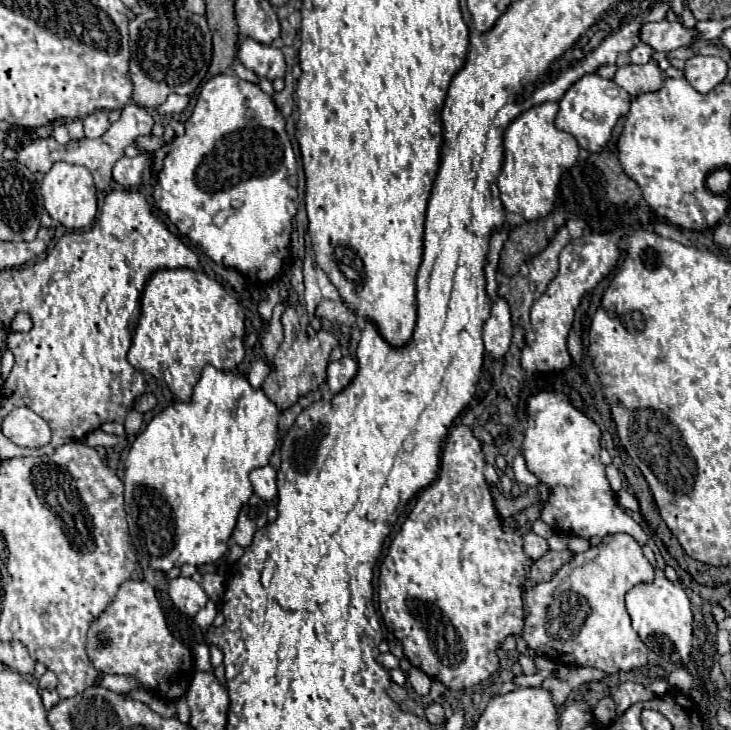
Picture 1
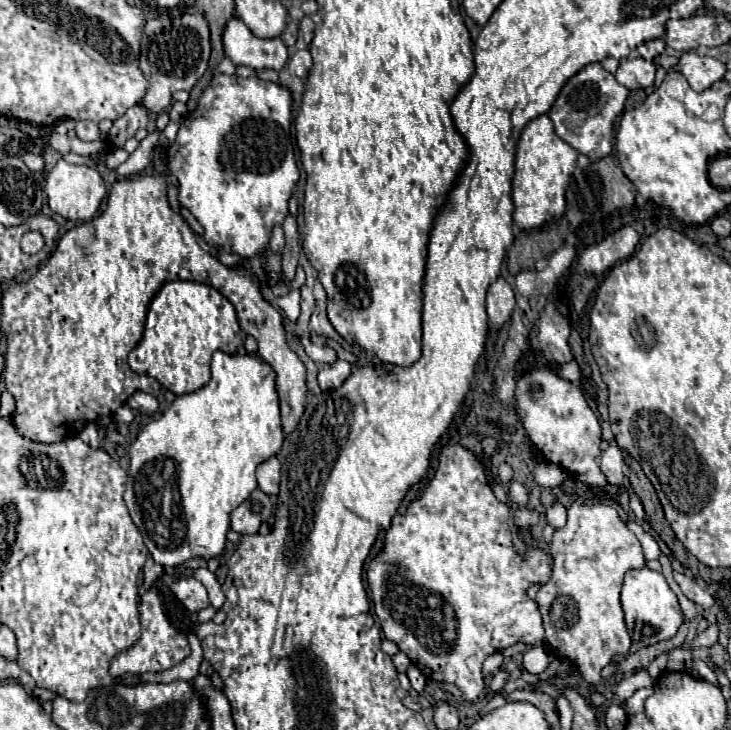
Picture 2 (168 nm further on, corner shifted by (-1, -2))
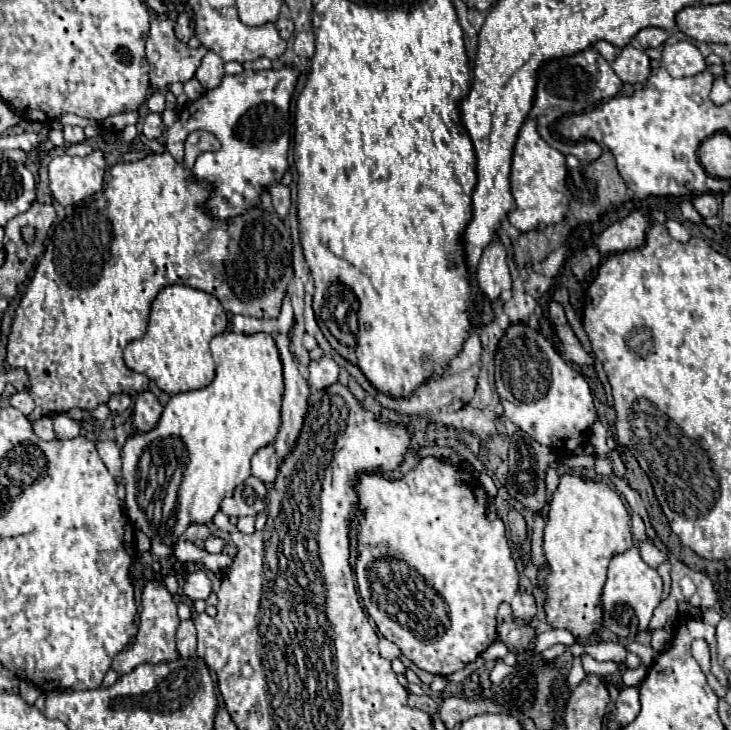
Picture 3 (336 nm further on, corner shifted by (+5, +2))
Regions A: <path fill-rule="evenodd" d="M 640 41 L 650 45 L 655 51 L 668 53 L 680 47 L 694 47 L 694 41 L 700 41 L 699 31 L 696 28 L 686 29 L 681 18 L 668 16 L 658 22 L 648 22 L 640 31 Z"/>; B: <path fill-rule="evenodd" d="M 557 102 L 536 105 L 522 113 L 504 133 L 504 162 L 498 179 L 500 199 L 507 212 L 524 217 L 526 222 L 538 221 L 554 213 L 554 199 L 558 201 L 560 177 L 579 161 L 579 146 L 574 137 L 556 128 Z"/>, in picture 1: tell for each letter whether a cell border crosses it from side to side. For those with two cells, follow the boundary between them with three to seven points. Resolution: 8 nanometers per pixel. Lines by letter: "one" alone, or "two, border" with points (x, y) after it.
A: one
B: one

